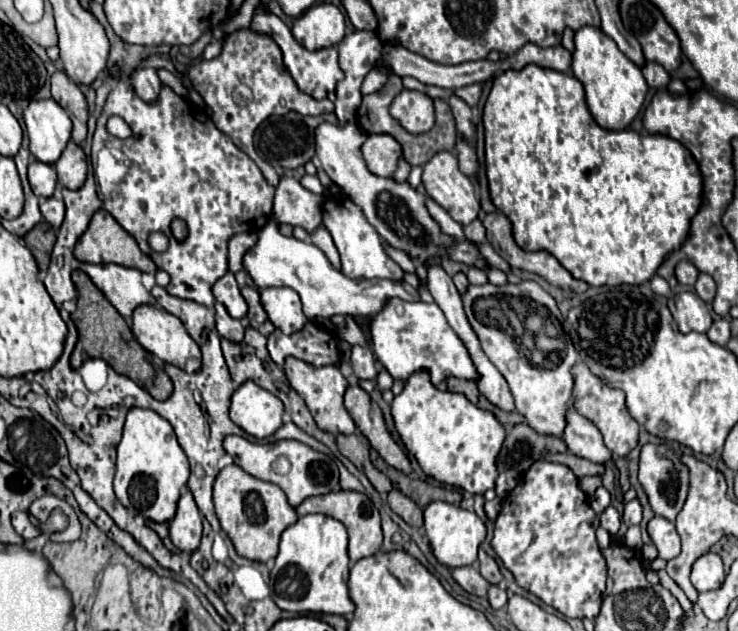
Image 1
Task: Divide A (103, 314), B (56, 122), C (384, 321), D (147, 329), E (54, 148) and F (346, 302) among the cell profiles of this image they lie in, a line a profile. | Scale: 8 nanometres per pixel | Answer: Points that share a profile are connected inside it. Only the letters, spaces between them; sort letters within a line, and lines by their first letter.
A
B E
C
D
F

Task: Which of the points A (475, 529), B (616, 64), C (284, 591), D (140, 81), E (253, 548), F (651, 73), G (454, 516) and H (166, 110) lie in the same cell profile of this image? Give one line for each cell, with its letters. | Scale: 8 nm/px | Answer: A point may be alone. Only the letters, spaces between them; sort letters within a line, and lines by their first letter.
A G
B
C
D
E
F
H

